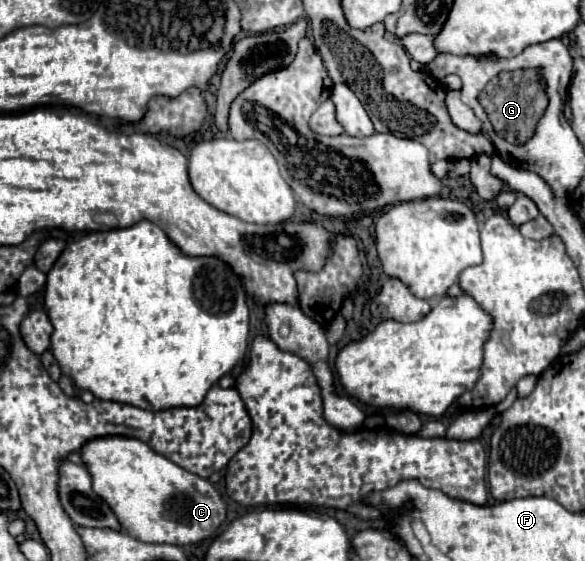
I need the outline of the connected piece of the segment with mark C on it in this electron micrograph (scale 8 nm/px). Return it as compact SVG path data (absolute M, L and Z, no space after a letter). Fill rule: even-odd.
M106 435L102 439L90 439L86 447L82 447L80 457L90 471L94 493L102 499L106 499L108 507L114 511L116 519L122 523L122 529L130 533L132 537L146 541L146 543L170 543L170 545L194 545L202 539L216 533L216 529L226 519L226 505L220 499L218 491L208 479L202 479L164 455L150 449L146 443L134 437L124 435Z

